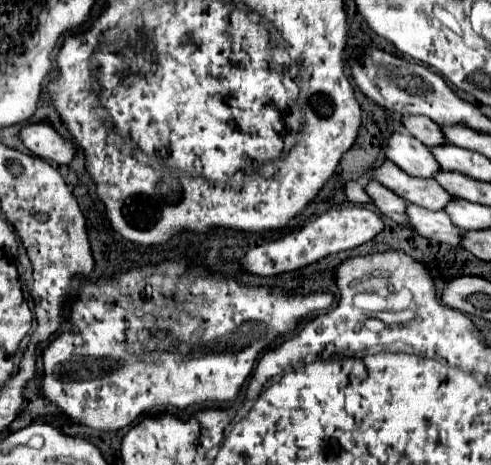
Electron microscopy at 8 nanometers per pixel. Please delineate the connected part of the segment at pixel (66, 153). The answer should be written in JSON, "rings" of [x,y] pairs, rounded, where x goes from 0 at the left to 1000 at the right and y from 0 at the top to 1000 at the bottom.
{"rings":[[[55,265],[39,282],[43,308],[75,338],[112,346],[112,351],[141,351],[149,342],[149,312],[128,303],[108,273],[88,265]]]}

